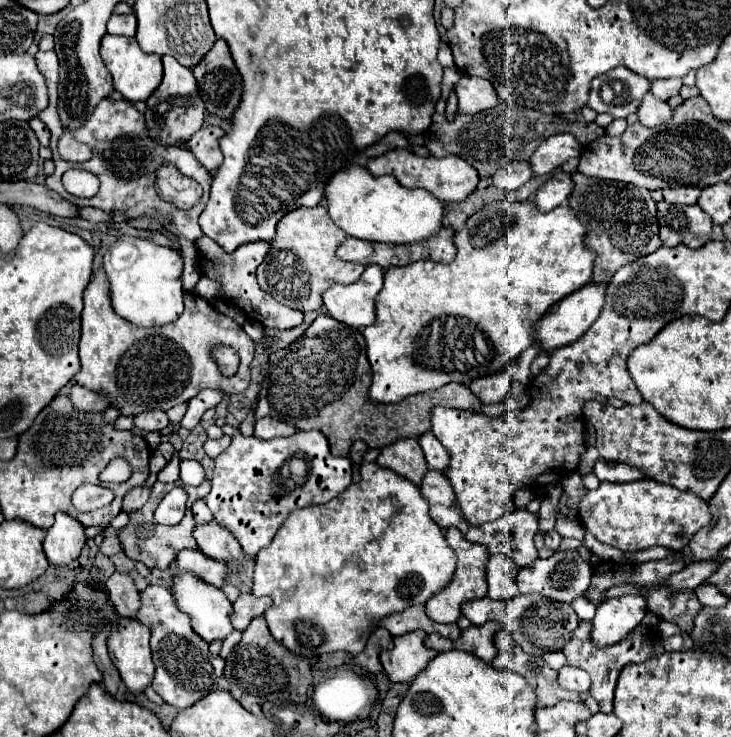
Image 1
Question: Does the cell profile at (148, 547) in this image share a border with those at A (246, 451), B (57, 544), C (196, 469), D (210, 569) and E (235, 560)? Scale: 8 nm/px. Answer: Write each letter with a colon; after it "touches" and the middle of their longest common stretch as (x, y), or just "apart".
A: touches (209, 489)
B: apart
C: touches (191, 483)
D: touches (180, 550)
E: touches (194, 537)

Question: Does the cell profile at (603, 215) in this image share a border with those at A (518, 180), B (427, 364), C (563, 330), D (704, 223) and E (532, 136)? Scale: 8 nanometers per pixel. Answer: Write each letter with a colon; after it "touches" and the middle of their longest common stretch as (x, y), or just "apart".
A: apart
B: touches (583, 238)
C: touches (599, 282)
D: touches (657, 224)
E: apart

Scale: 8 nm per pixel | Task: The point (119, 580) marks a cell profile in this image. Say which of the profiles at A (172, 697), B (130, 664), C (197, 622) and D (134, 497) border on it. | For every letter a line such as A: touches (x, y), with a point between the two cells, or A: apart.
A: touches (140, 605)
B: touches (128, 618)
C: apart
D: apart

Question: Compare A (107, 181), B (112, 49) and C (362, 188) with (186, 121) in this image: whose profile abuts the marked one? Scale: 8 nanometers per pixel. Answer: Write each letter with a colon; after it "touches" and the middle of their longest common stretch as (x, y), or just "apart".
A: touches (152, 136)
B: touches (161, 79)
C: apart

